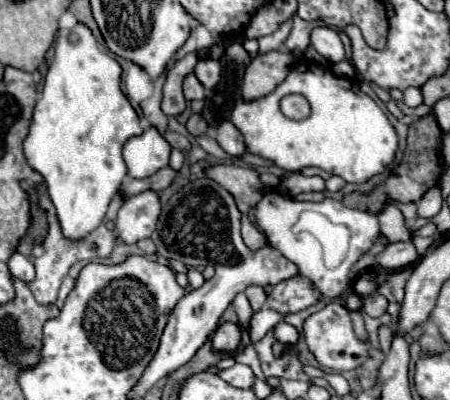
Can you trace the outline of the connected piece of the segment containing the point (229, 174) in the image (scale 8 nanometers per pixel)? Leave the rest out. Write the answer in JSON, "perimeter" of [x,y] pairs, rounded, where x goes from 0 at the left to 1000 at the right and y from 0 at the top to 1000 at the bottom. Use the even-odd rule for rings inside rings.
{"perimeter":[[[480,410],[462,415],[458,440],[498,465],[520,495],[538,535],[551,540],[551,525],[582,495],[587,465],[573,445],[573,430],[560,420],[529,420],[516,410]]]}

